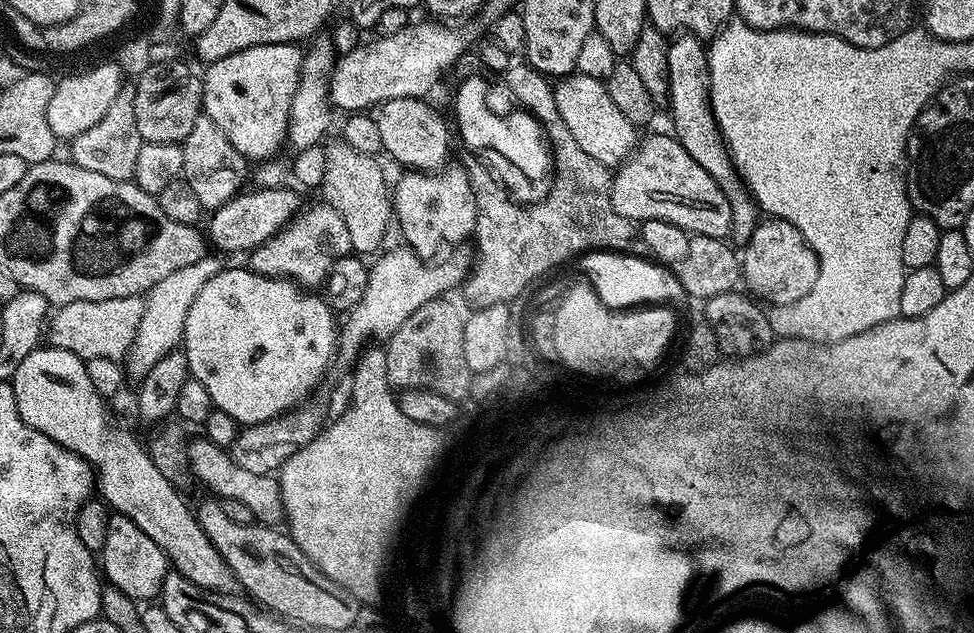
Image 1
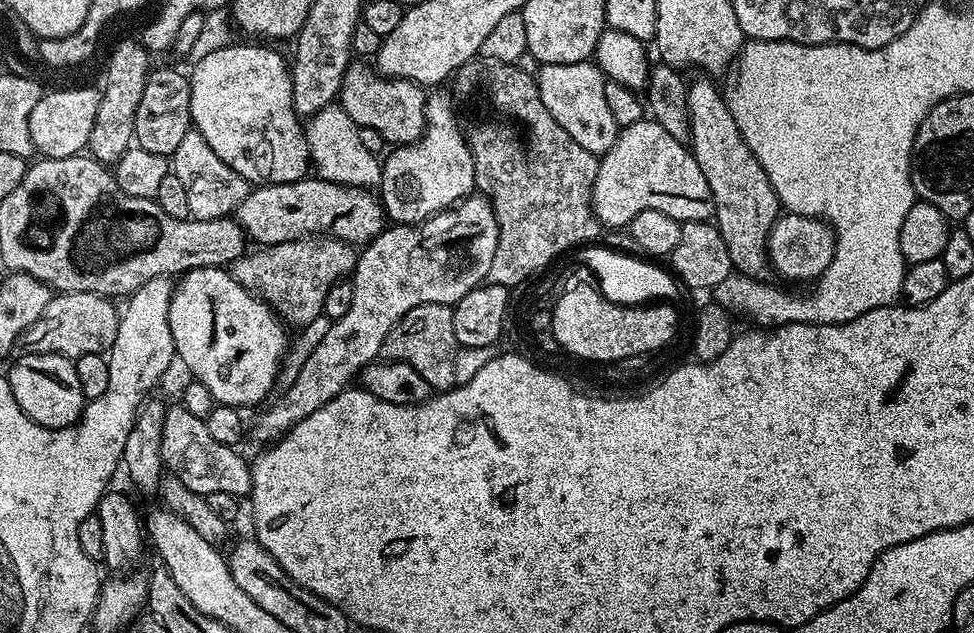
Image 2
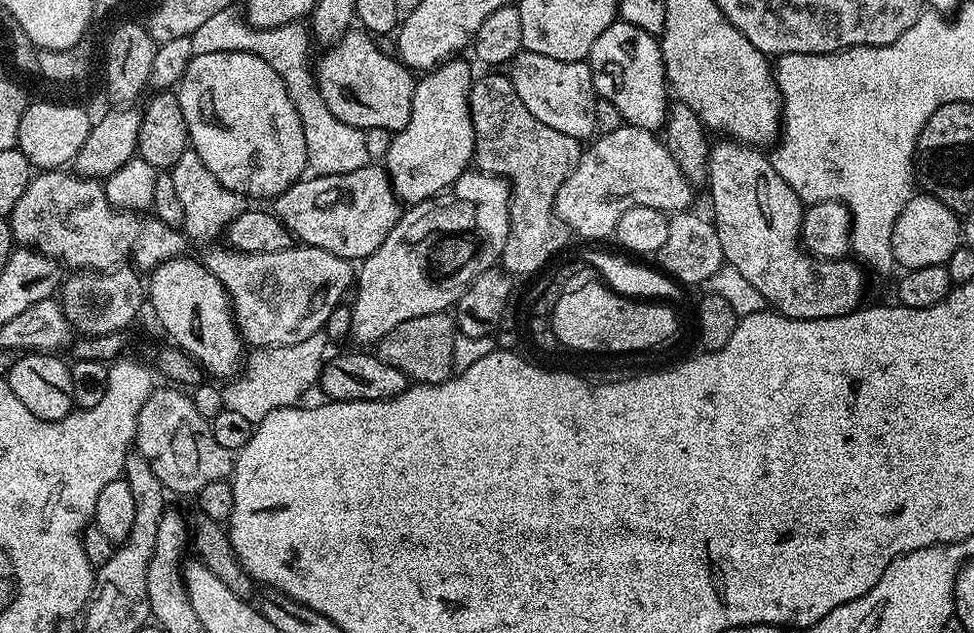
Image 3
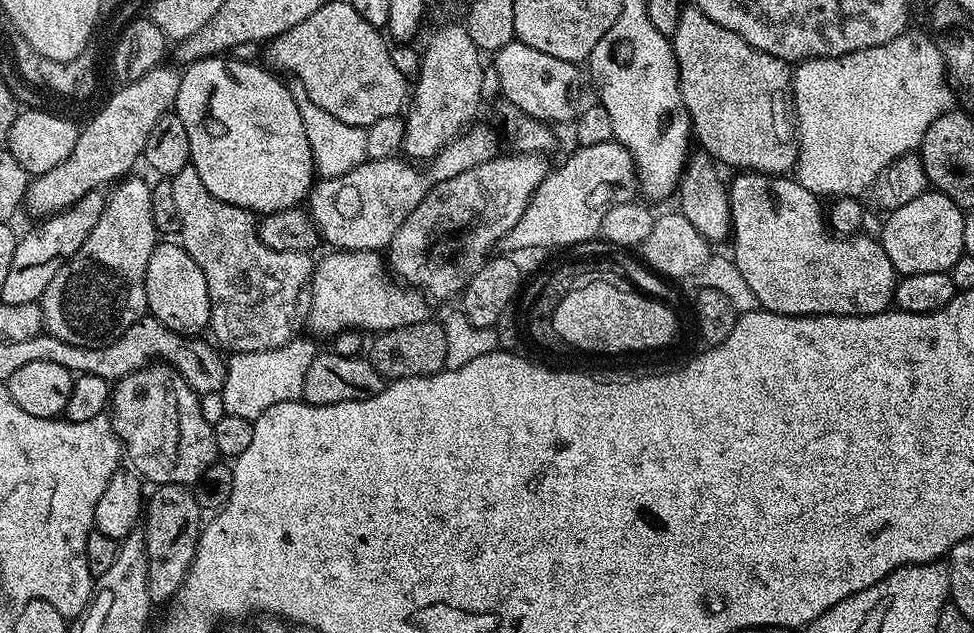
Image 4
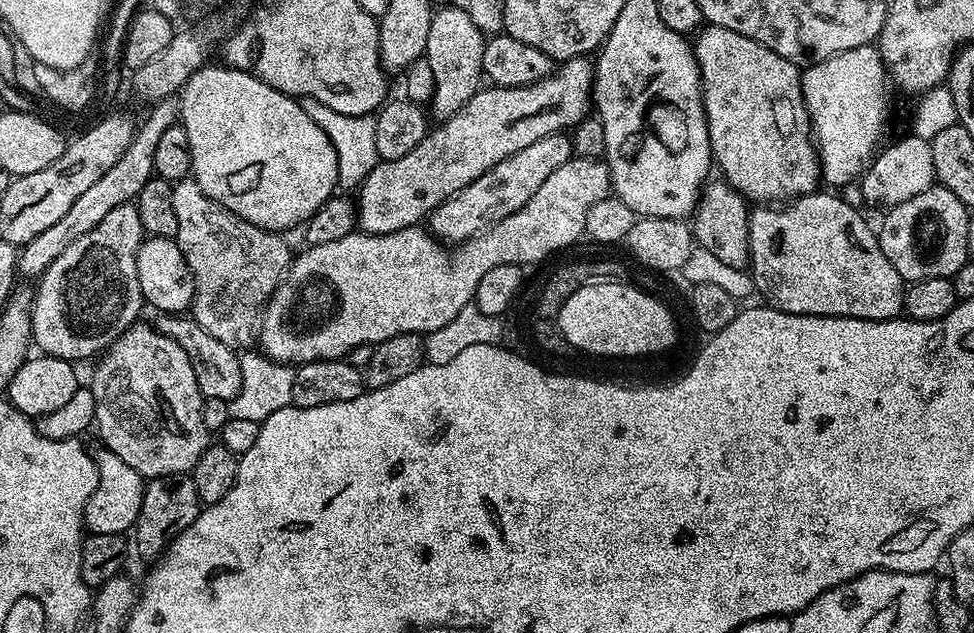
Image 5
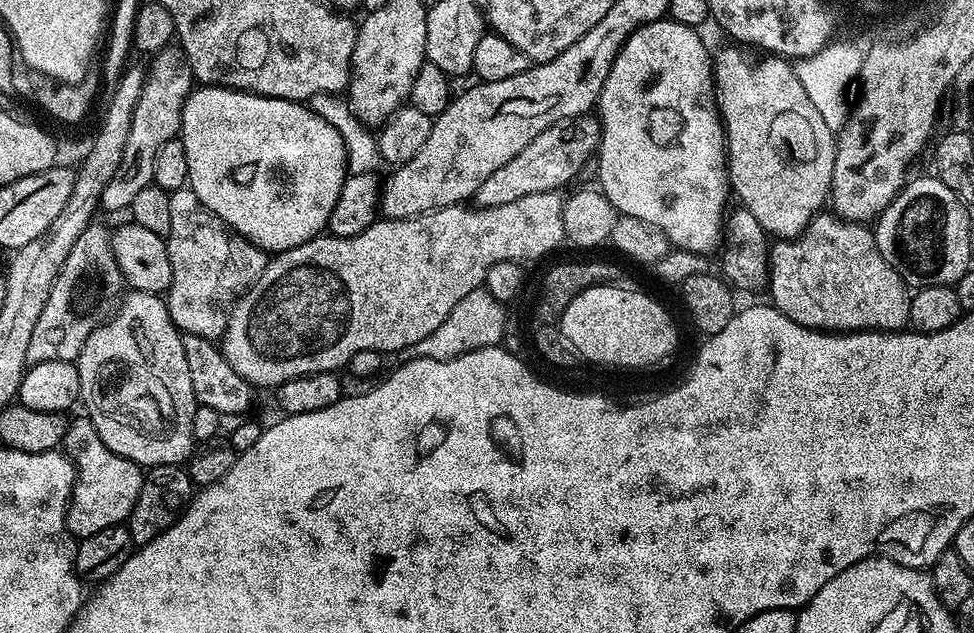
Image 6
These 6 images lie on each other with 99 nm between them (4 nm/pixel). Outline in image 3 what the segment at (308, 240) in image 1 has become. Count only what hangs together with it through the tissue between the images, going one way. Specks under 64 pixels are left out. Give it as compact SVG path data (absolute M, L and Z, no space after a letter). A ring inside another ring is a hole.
M221 246L210 249L202 256L202 263L210 270L210 274L214 274L214 278L218 278L218 282L222 282L228 301L232 304L232 317L236 319L236 329L240 331L241 340L256 350L292 346L294 343L305 341L317 327L316 320L312 317L312 299L315 298L316 292L324 288L325 294L332 302L336 302L343 297L340 295L347 288L349 291L354 284L353 261L338 258L338 254L330 254L330 250L307 246L278 250L278 254L246 254Z

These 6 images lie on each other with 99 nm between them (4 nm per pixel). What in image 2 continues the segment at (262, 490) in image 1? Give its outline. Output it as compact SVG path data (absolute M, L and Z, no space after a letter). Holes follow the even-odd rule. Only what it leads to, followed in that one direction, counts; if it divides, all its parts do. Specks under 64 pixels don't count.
M183 406L169 407L162 424L161 458L163 467L171 475L182 478L190 490L199 496L210 494L230 494L237 498L244 498L252 490L252 470L249 461L230 444L216 441L206 430L204 420L190 414Z

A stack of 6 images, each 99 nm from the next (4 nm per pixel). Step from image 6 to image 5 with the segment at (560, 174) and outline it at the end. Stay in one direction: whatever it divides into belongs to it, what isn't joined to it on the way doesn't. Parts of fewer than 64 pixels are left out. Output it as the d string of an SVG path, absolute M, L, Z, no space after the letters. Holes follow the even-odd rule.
M564 134L530 142L526 150L518 150L518 154L507 156L502 162L498 162L498 166L486 170L482 178L474 178L470 186L458 190L458 194L454 194L449 200L443 200L430 217L432 235L452 246L463 244L470 237L480 235L497 220L522 210L526 202L534 198L534 190L538 190L538 186L542 186L542 182L546 182L546 178L550 178L550 174L558 170L558 166L573 159L573 156L572 141Z

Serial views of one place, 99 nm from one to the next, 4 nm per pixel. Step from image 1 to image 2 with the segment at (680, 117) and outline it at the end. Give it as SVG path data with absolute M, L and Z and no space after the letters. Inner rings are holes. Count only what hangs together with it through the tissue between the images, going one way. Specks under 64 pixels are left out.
M700 79L704 80L688 84L688 134L692 157L698 166L702 166L702 174L706 174L706 182L710 185L710 194L716 207L714 223L722 234L722 242L726 242L726 250L730 250L733 269L739 275L760 278L770 268L768 232L781 215L782 205L776 197L774 186L770 186L770 178L766 178L766 170L762 170L758 158L754 158L750 146L746 146L738 130L738 122L728 108L727 99L712 81L715 79Z

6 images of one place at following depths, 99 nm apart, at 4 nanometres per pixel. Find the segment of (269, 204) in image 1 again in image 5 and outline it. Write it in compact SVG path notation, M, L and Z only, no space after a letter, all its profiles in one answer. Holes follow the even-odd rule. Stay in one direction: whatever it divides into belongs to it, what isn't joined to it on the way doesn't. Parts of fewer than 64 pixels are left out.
M575 56L563 61L546 78L533 84L518 86L517 88L498 88L495 86L481 87L475 92L449 120L437 123L428 135L405 154L403 158L381 160L366 174L360 183L358 195L355 197L356 223L359 231L368 233L369 236L378 234L394 234L403 228L415 228L423 218L431 217L433 210L443 200L449 200L458 190L470 186L474 178L482 178L486 170L498 166L507 156L518 154L518 150L526 150L530 142L538 142L538 138L546 138L563 133L587 117L590 112L592 100L592 82L594 79L594 64L588 56Z

